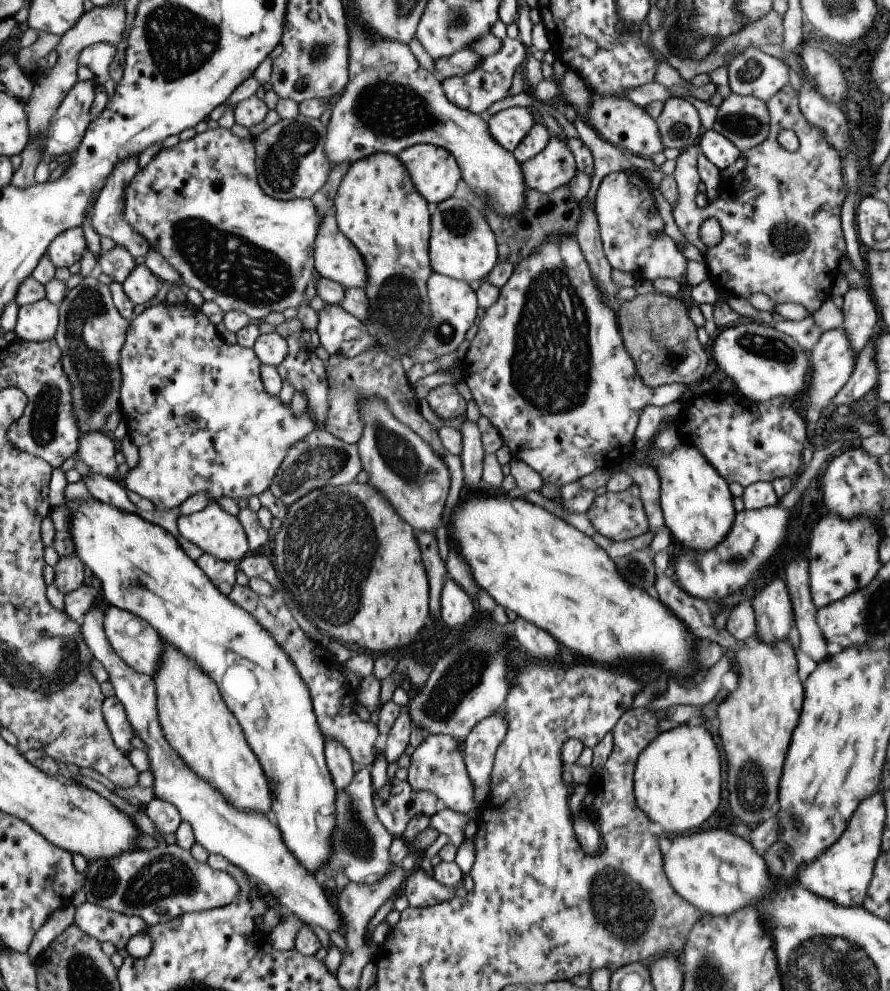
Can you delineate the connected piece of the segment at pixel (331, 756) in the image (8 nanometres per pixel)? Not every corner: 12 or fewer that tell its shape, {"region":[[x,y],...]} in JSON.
{"region":[[324,739],[324,757],[334,788],[345,789],[354,775],[339,741]]}

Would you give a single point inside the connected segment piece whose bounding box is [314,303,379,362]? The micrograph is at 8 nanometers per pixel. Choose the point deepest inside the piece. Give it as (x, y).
(339, 332)

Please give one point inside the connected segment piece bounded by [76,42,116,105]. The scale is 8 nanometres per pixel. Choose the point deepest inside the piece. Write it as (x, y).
(97, 56)

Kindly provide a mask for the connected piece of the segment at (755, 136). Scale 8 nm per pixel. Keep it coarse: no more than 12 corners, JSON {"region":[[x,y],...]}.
{"region":[[730,93],[711,128],[739,152],[768,135],[768,110]]}

